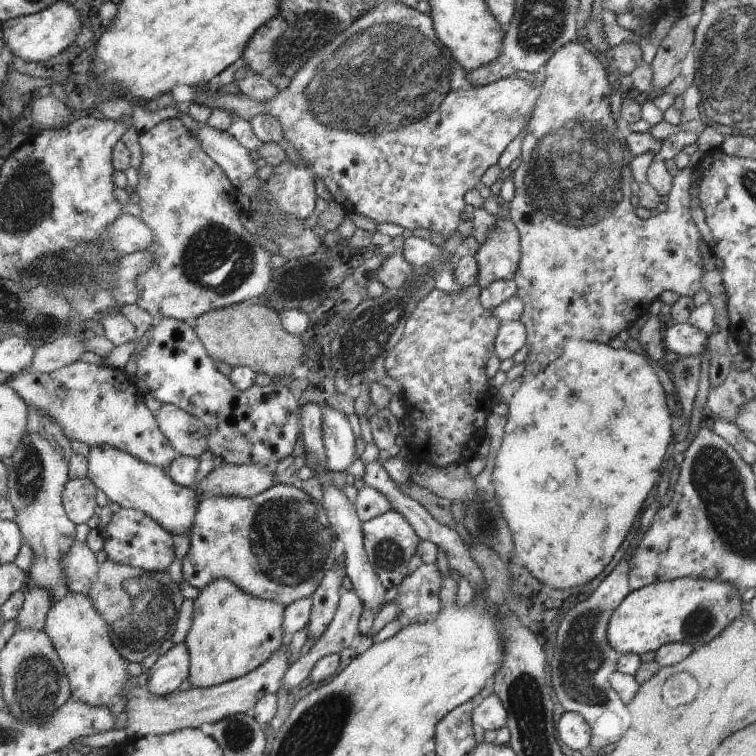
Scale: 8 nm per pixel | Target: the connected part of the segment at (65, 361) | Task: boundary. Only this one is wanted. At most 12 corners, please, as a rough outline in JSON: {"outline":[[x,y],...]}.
{"outline":[[70,333],[35,348],[26,371],[51,373],[80,361],[84,343]]}

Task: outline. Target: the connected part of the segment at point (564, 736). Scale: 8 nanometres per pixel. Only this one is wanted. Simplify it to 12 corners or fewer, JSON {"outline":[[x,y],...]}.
{"outline":[[577,712],[556,720],[557,736],[583,753],[591,743],[591,728]]}

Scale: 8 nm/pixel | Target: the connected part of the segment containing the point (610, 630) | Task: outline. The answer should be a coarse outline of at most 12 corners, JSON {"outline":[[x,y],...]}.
{"outline":[[730,581],[630,591],[611,614],[620,654],[693,650],[748,612]]}

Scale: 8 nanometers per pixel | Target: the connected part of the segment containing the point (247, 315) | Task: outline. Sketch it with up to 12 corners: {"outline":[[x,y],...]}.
{"outline":[[258,302],[192,326],[209,357],[285,378],[306,358]]}

